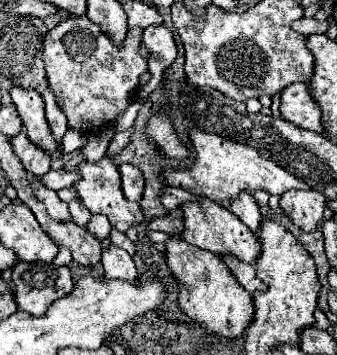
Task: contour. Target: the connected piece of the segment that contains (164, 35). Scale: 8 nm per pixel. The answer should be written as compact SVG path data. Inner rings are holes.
M148 27L144 29L142 33L142 43L150 49L152 57L148 59L150 63L150 75L152 79L138 87L136 91L136 99L142 101L146 99L160 83L162 83L162 73L164 73L164 67L170 67L178 55L178 47L176 47L176 41L174 41L174 35L164 27Z

